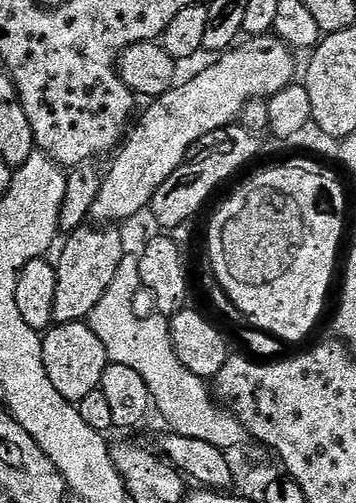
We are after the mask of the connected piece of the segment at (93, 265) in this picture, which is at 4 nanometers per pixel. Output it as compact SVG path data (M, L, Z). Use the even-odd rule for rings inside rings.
M85 227L67 234L64 246L61 244L60 258L55 258L58 288L54 291L53 322L57 325L87 322L90 311L98 307L102 295L106 295L106 287L114 283L114 271L126 254L126 248L120 242L119 228L116 227Z

